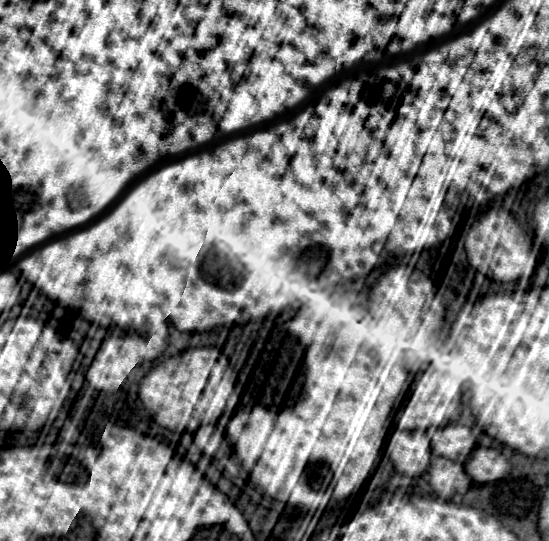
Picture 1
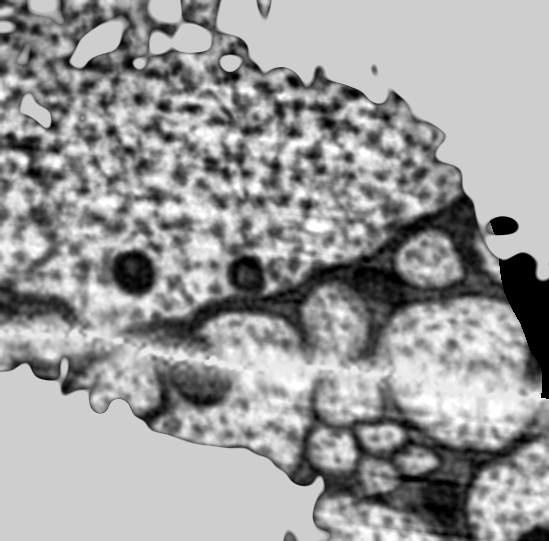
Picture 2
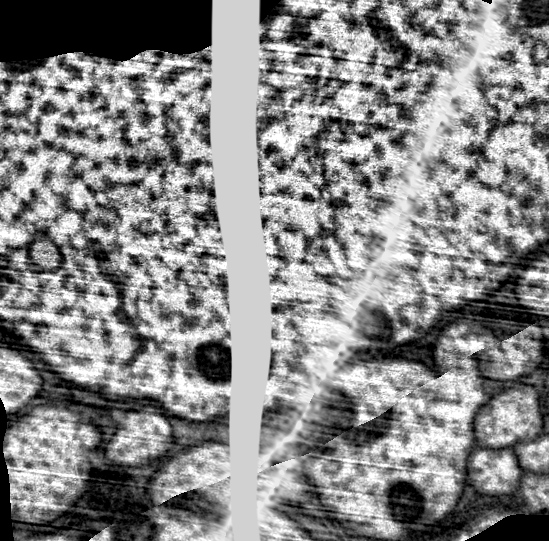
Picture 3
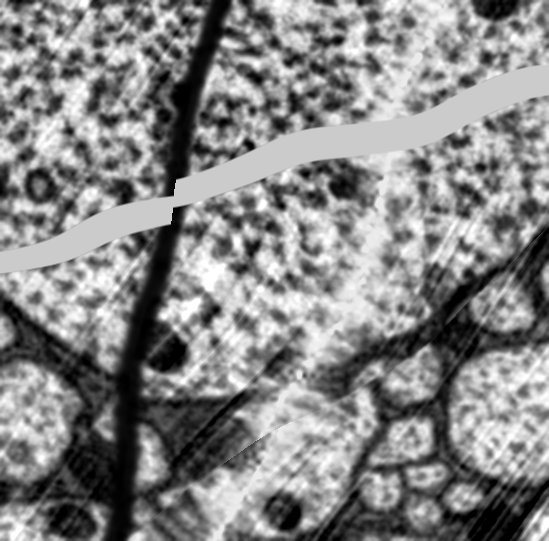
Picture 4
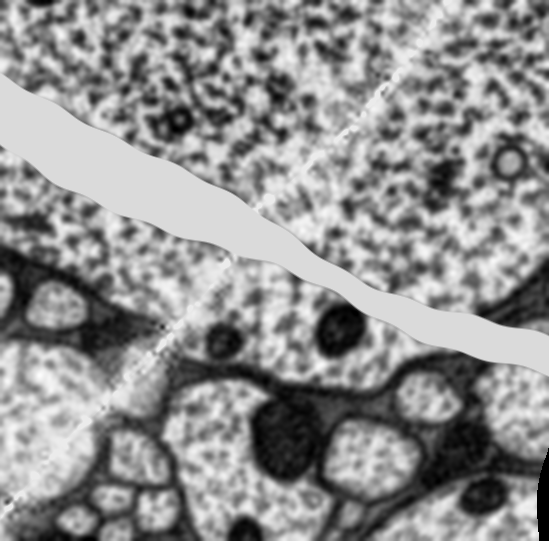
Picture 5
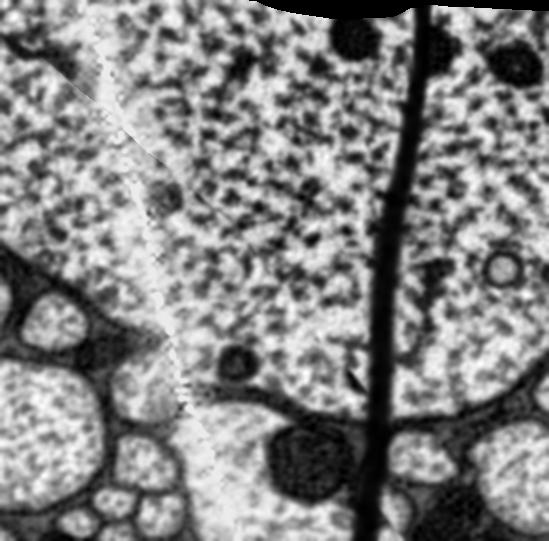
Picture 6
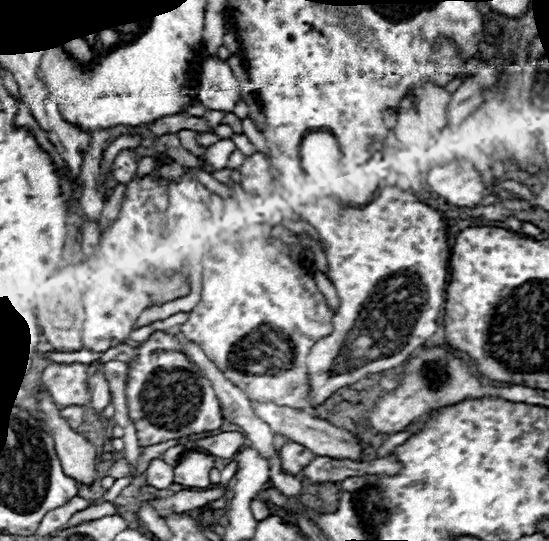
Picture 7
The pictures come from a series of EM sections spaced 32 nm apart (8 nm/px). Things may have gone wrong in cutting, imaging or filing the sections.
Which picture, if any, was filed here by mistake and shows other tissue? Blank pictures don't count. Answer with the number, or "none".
7

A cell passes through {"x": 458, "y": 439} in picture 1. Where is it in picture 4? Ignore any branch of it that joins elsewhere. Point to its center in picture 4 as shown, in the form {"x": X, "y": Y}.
{"x": 430, "y": 476}

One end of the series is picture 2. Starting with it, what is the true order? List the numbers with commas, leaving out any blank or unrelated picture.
2, 3, 6, 5, 4, 1

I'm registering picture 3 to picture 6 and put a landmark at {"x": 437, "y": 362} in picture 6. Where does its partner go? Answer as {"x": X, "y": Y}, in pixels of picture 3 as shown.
{"x": 120, "y": 343}

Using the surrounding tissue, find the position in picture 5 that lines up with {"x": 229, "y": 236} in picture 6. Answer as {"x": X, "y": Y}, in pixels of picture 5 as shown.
{"x": 237, "y": 155}

